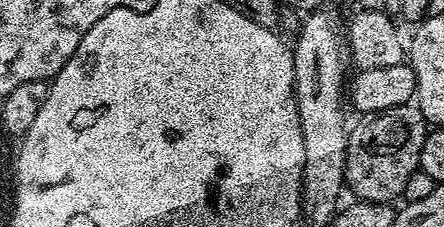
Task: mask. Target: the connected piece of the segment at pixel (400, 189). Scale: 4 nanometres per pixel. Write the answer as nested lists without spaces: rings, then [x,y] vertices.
[[[415,104],[408,106],[396,106],[395,108],[387,108],[383,112],[375,112],[374,114],[363,114],[356,119],[358,122],[352,123],[349,130],[349,143],[347,144],[347,168],[345,169],[345,185],[348,193],[353,193],[354,199],[363,202],[388,202],[390,204],[396,203],[396,198],[400,199],[407,188],[407,180],[411,180],[413,173],[417,171],[421,164],[421,153],[423,152],[423,140],[427,133],[427,123],[425,118],[421,115],[420,108]]]

